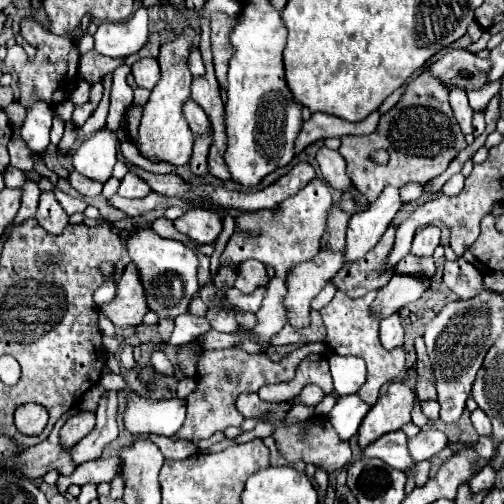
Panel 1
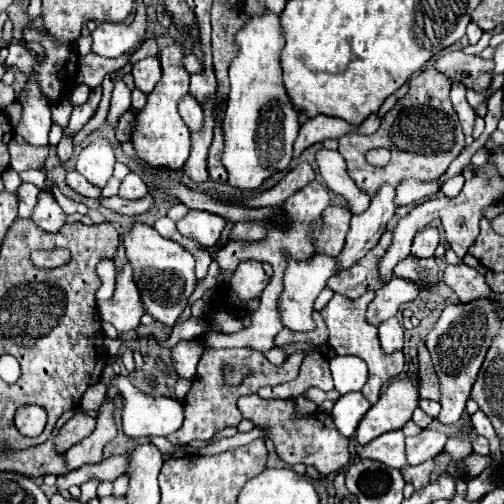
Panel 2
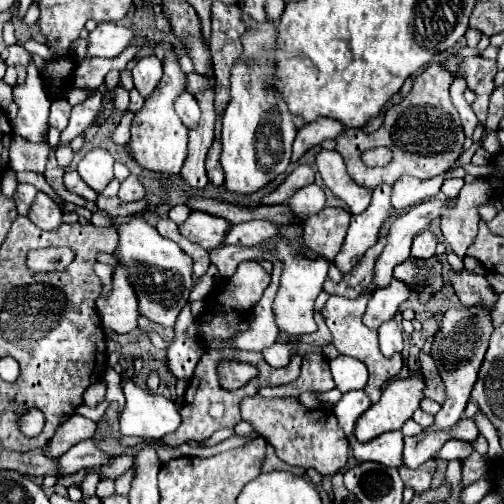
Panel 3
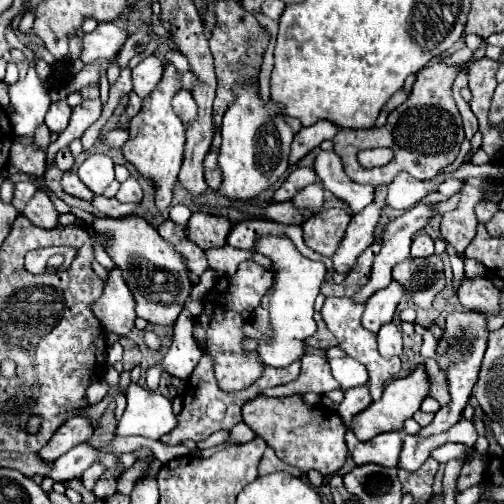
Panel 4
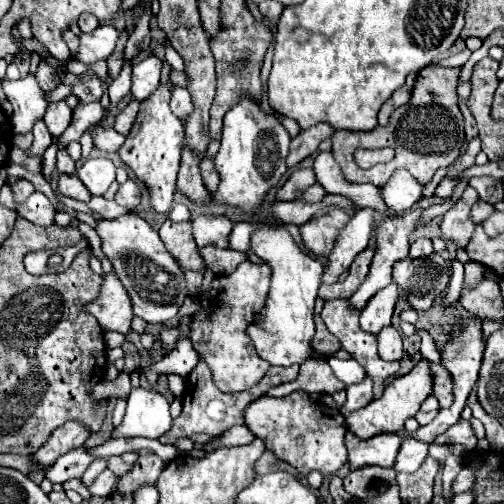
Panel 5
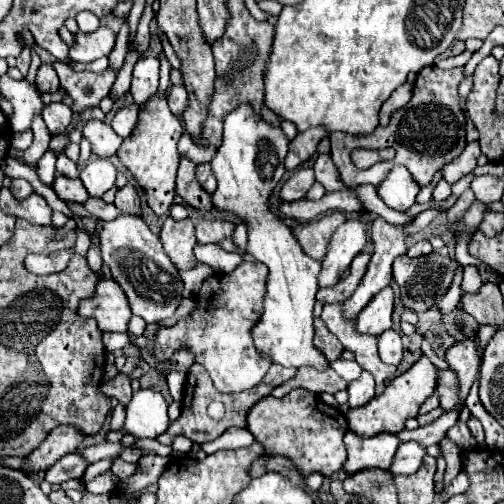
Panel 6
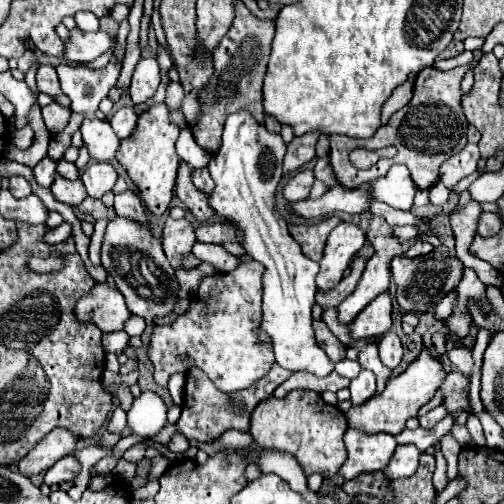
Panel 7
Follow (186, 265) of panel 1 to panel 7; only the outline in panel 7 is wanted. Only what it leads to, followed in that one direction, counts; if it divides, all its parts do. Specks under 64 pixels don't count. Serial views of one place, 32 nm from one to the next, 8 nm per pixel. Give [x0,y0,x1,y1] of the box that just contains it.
[100,216,178,322]

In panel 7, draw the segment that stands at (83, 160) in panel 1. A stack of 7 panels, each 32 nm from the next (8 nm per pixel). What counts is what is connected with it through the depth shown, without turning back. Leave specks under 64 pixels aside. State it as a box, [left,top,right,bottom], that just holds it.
[80,162,118,198]

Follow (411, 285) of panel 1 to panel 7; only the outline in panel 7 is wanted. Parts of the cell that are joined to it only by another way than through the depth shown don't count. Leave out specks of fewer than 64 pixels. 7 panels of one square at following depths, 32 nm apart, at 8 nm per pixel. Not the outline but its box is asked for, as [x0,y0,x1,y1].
[350,292,392,340]

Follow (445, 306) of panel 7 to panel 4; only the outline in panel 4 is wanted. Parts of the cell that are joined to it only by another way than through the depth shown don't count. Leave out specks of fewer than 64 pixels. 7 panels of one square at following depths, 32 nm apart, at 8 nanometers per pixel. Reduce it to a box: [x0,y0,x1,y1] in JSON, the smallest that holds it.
[449,255,465,296]

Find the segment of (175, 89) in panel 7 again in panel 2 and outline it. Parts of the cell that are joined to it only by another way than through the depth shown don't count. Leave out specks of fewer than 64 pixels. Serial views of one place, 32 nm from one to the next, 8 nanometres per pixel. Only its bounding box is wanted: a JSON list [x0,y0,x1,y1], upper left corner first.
[178,94,202,132]

